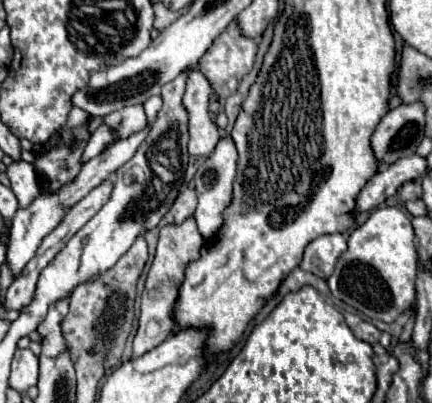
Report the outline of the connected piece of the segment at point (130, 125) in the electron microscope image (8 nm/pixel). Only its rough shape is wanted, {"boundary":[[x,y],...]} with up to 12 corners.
{"boundary":[[141,105],[105,117],[105,123],[125,139],[145,127]]}

